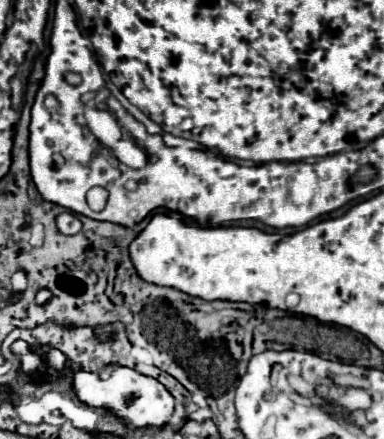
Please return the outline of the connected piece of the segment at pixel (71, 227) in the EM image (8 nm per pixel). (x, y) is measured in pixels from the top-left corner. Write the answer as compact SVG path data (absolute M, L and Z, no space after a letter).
M60 213L56 217L56 225L62 235L76 235L82 229L82 223L72 213Z

